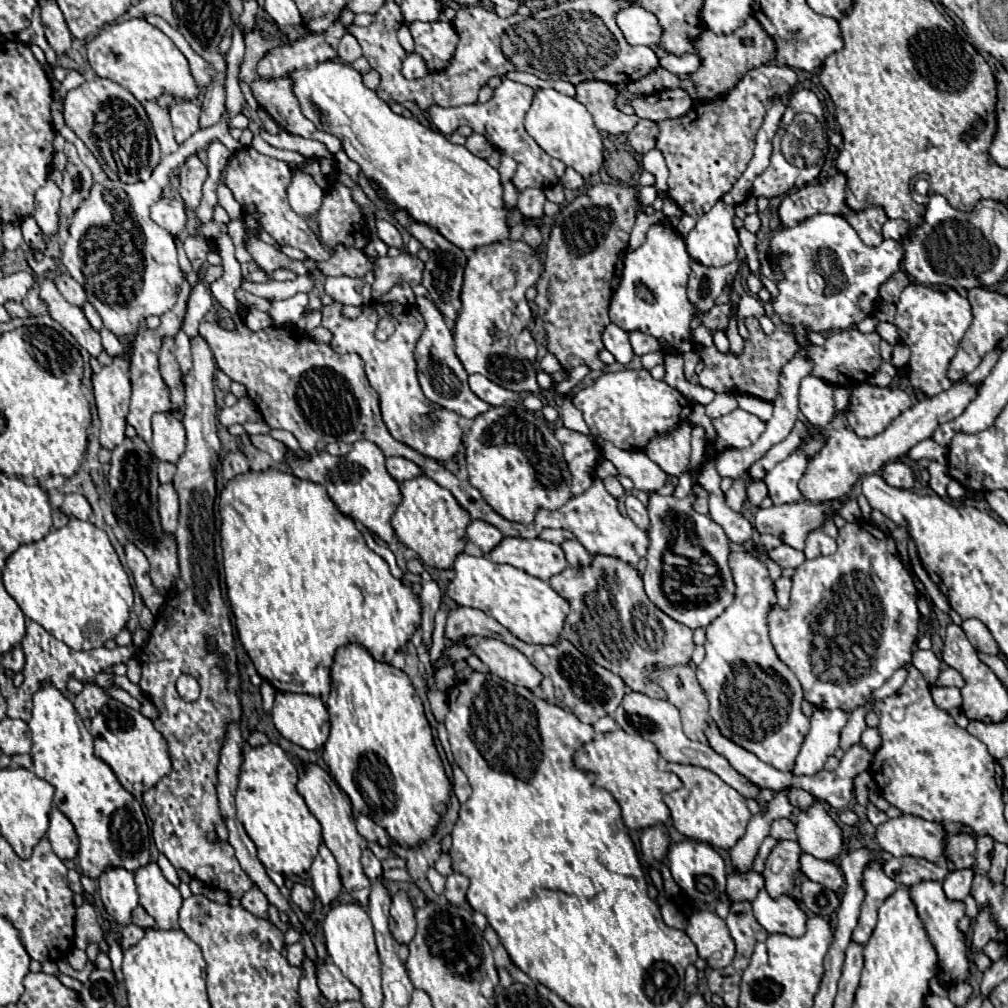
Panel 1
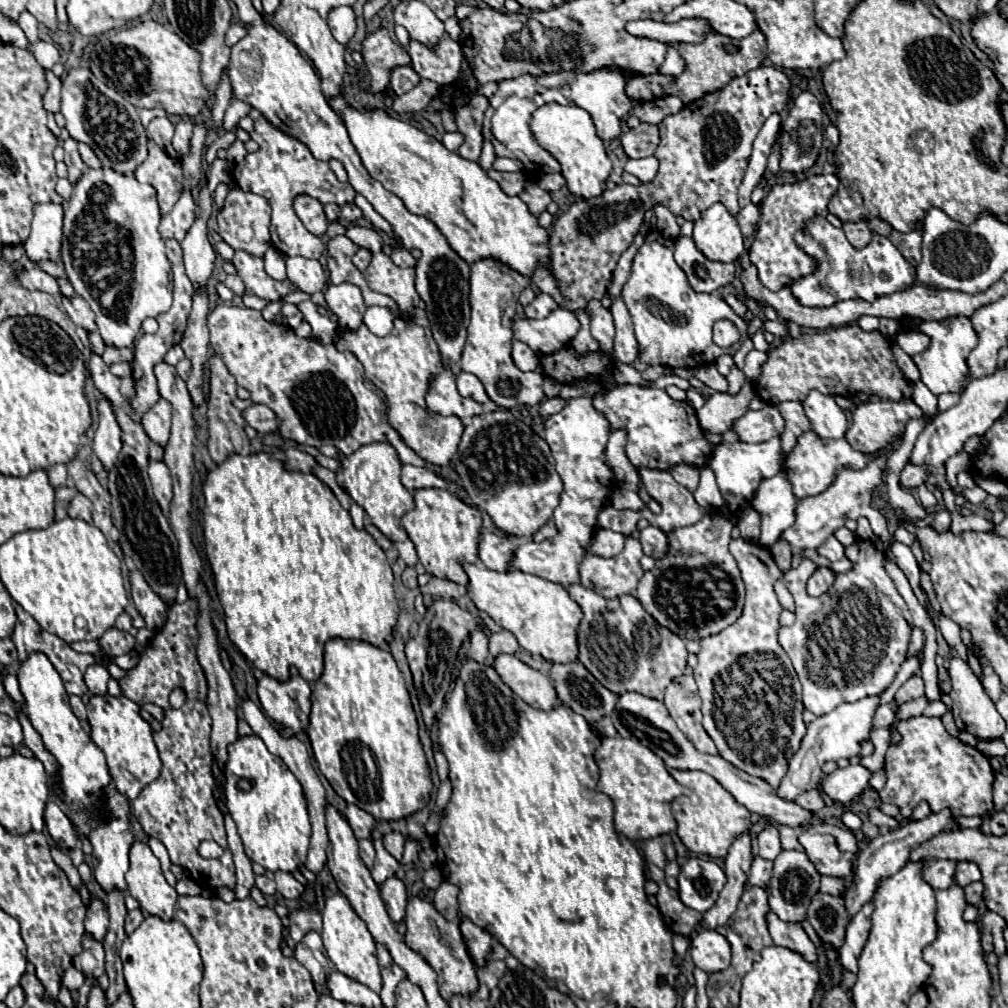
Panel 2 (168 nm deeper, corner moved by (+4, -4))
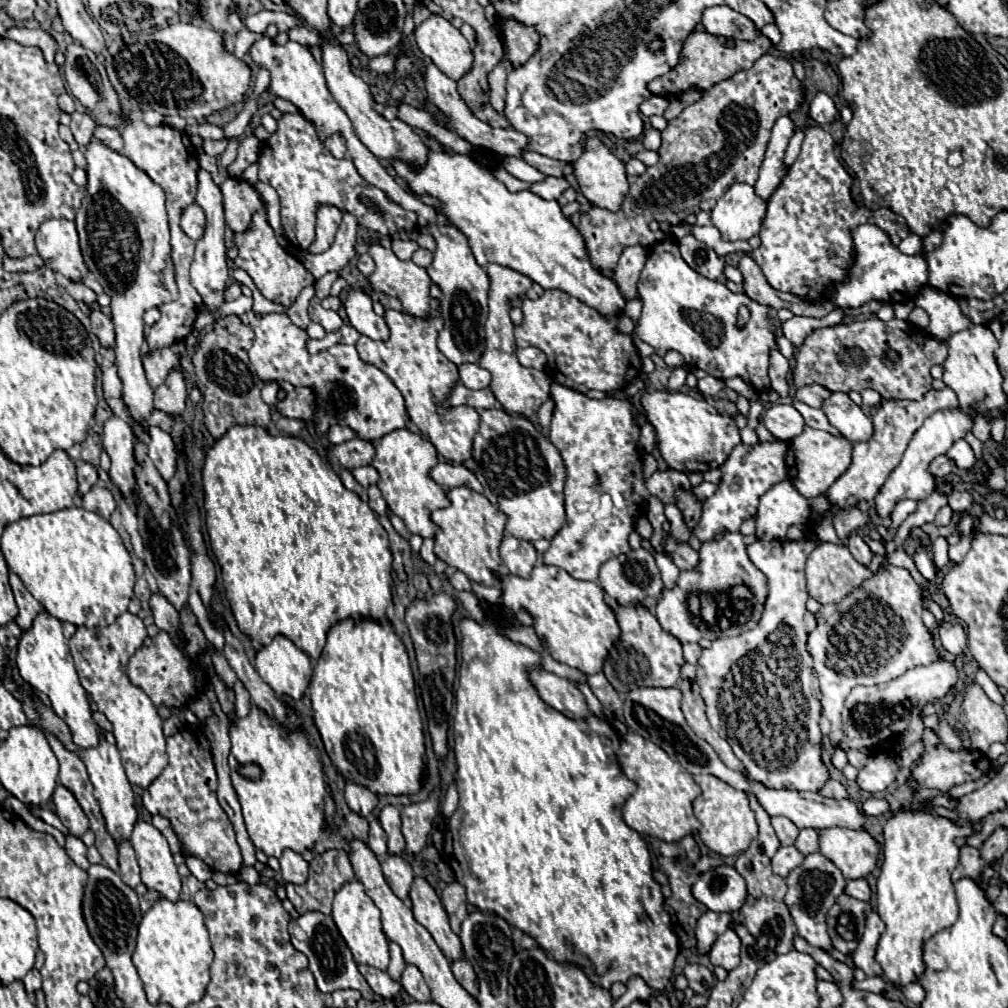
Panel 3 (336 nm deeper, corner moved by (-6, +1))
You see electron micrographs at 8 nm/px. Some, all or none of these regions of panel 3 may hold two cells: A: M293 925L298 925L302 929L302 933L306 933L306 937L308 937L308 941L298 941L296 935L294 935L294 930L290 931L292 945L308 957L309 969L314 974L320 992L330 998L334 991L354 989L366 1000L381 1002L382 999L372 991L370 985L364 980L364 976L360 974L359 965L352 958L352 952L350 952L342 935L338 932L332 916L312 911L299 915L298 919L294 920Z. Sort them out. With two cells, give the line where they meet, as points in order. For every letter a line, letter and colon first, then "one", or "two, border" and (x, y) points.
A: one

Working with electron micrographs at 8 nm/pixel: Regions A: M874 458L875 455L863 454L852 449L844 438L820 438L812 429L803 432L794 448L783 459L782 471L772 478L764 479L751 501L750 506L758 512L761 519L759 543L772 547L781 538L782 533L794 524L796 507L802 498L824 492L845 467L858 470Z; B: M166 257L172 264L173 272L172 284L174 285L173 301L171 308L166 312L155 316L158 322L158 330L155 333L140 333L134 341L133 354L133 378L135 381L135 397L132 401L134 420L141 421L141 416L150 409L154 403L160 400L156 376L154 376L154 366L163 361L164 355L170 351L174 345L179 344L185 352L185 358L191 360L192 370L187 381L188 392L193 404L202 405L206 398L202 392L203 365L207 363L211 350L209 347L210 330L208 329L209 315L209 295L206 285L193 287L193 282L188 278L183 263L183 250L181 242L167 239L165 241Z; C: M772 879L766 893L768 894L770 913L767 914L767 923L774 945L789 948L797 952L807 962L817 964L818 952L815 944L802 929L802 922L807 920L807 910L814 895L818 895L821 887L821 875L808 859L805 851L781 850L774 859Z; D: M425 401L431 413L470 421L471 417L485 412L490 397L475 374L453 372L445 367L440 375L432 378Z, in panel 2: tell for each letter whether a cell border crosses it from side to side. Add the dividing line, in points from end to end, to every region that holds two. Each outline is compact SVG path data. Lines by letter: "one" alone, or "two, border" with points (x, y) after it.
A: two, border (781, 472), (785, 475), (791, 491), (798, 501)
B: two, border (195, 288), (191, 296), (191, 308), (186, 319), (186, 327), (179, 343)
C: two, border (770, 911), (779, 919), (799, 925)
D: two, border (455, 372), (454, 379), (457, 391), (463, 396), (472, 397), (484, 406)

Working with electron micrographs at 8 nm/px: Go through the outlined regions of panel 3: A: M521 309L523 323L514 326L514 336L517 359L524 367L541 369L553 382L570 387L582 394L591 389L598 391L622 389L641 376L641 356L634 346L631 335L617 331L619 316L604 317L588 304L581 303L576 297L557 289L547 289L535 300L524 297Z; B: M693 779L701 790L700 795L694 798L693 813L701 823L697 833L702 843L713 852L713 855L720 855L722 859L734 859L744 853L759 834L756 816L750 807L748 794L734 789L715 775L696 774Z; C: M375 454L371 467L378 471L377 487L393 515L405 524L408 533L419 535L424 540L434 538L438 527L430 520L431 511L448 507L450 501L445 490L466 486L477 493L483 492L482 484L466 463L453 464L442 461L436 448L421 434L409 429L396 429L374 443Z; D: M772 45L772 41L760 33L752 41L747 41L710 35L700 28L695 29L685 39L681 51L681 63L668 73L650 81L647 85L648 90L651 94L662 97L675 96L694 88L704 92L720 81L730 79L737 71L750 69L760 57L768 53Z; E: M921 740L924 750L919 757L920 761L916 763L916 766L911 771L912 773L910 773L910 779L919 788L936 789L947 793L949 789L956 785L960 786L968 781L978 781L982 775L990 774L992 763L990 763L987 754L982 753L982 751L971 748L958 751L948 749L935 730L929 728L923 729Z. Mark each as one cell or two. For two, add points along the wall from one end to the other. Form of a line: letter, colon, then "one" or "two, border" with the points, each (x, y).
A: two, border (517, 348), (528, 345), (539, 348), (546, 357), (543, 369)
B: one
C: two, border (441, 460), (428, 474), (444, 490)
D: one
E: one

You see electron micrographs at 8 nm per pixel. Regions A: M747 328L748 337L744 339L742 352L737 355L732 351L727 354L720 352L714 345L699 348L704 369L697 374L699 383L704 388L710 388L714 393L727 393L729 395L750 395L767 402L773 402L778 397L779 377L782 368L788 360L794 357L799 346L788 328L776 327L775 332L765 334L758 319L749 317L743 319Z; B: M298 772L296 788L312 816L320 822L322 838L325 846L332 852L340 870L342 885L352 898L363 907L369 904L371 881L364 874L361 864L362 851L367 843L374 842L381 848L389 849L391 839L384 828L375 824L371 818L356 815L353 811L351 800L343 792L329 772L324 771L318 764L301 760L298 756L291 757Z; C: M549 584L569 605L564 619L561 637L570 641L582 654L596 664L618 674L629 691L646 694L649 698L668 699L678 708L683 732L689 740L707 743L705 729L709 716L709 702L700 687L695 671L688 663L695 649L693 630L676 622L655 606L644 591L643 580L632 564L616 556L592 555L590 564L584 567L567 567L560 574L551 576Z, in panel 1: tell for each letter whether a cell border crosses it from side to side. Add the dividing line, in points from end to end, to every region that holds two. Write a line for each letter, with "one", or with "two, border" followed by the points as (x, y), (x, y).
A: one
B: two, border (355, 816), (355, 827), (367, 842)
C: two, border (687, 665), (654, 662), (647, 669), (648, 678), (661, 689), (666, 698)

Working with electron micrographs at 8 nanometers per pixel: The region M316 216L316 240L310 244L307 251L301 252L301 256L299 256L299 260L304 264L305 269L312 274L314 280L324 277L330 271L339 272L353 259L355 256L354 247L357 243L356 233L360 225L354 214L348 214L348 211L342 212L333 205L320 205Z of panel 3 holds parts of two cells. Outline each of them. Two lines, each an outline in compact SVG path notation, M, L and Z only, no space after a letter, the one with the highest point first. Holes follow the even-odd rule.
M320 205L316 220L315 241L310 244L309 253L323 253L335 241L335 234L342 221L343 212L333 205Z
M348 211L343 212L342 221L335 234L335 241L327 251L323 253L309 253L308 250L301 252L299 260L312 274L314 280L324 277L330 271L339 272L353 259L359 225L354 214L348 214Z

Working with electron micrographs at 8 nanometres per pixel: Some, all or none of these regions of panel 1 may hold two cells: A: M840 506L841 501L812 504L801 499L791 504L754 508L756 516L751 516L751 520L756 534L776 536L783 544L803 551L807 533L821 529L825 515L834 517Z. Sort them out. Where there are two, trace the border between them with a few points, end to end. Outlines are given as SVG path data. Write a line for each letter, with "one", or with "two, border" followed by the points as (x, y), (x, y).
A: one

